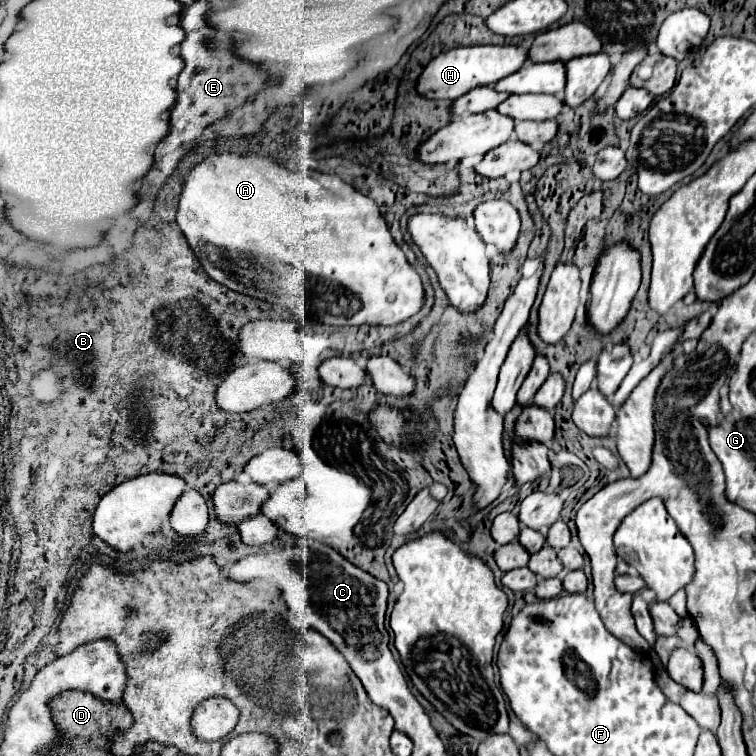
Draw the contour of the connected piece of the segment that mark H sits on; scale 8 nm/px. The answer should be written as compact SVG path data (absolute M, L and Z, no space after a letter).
M460 46L438 54L428 62L416 82L416 92L428 100L456 100L478 86L490 86L504 76L514 74L526 60L526 50L520 46Z

